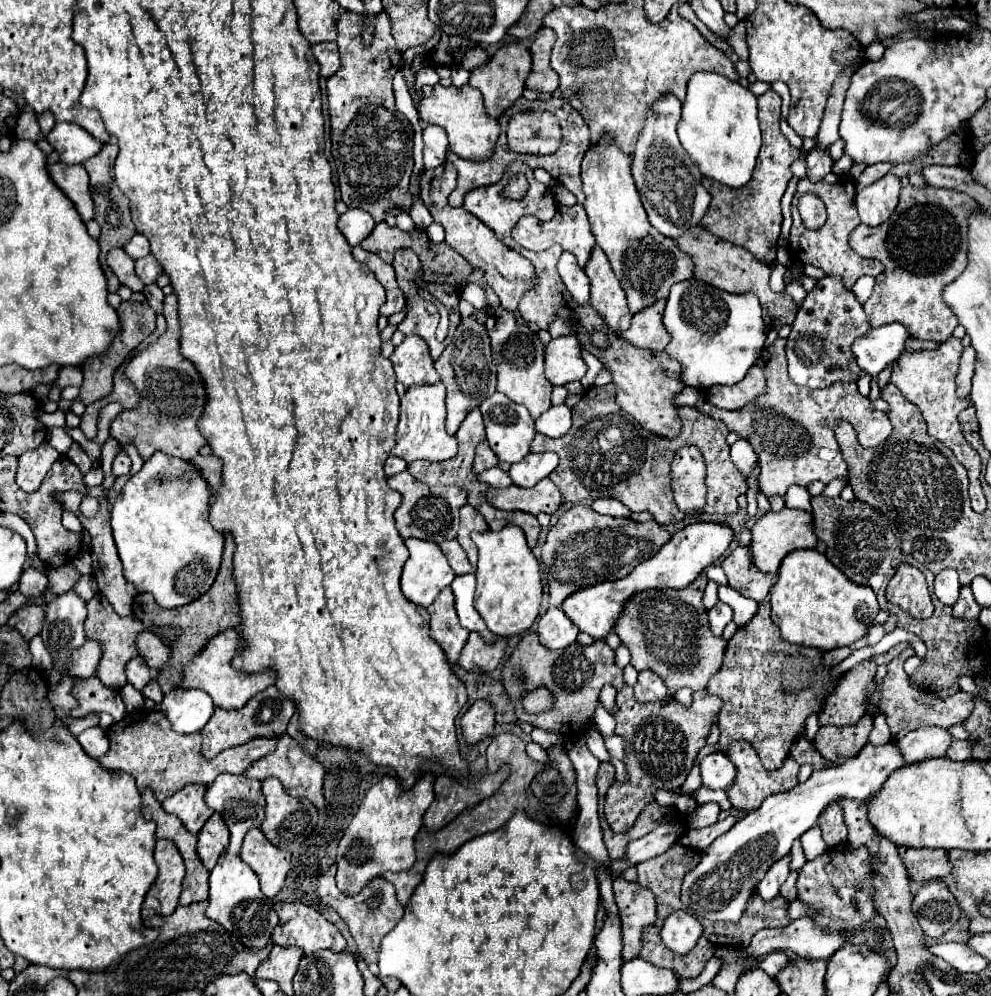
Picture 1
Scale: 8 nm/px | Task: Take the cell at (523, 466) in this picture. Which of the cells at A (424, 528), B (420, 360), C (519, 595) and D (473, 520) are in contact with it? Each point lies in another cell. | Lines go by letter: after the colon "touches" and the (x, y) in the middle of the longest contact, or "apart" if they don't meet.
A: apart
B: apart
C: apart
D: apart

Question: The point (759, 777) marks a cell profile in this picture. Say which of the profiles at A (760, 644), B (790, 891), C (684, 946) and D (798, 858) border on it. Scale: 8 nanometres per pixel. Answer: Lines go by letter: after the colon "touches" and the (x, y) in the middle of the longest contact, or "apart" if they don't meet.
A: touches (757, 755)
B: apart
C: apart
D: apart

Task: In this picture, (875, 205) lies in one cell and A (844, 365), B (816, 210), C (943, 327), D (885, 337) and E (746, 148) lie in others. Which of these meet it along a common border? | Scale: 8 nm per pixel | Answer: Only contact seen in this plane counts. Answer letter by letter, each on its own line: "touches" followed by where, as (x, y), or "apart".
A: apart
B: apart
C: touches (891, 213)
D: apart
E: apart

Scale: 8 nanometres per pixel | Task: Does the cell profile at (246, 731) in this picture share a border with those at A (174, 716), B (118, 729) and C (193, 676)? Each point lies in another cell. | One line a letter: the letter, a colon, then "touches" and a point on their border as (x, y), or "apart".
A: touches (208, 720)
B: touches (229, 748)
C: touches (246, 702)

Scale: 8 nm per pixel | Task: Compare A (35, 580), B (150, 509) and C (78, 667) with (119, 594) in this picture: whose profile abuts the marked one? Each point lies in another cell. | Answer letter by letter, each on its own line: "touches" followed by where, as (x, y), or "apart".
A: apart
B: touches (118, 554)
C: apart

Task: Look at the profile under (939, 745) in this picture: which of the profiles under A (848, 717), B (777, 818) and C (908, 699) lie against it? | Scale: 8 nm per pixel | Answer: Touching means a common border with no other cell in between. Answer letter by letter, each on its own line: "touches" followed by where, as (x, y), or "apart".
A: apart
B: touches (899, 751)
C: touches (920, 728)

